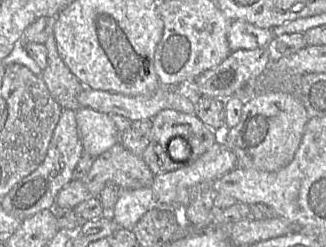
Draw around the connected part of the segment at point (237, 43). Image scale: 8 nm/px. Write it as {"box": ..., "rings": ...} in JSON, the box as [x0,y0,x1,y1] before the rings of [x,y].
{"box":[228,20,275,52],"rings":[[[243,20],[232,21],[228,42],[232,52],[267,47],[275,38],[272,29],[260,28]]]}

